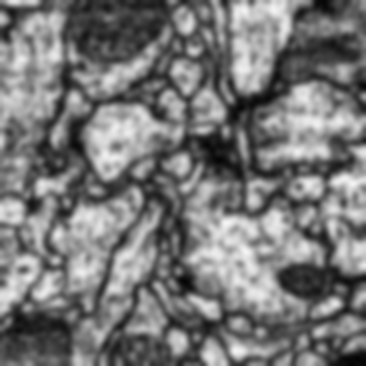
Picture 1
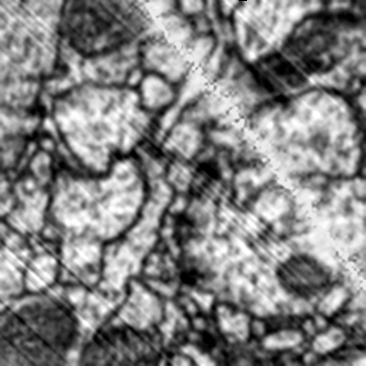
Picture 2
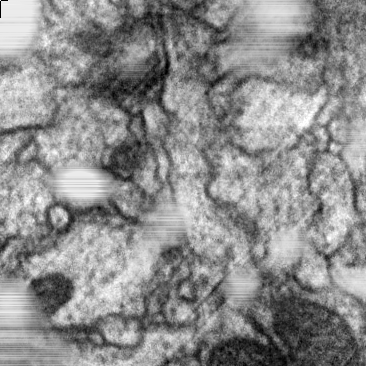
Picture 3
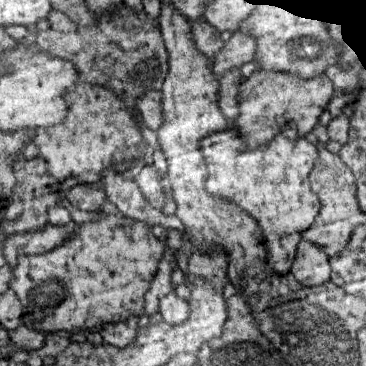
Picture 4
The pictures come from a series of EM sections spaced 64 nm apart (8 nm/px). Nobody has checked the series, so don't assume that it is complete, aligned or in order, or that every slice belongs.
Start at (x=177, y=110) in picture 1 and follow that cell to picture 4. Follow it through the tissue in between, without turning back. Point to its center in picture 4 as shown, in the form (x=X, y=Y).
(x=231, y=83)

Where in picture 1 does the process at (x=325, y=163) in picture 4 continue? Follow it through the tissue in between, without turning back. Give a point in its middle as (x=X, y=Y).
(x=33, y=235)

